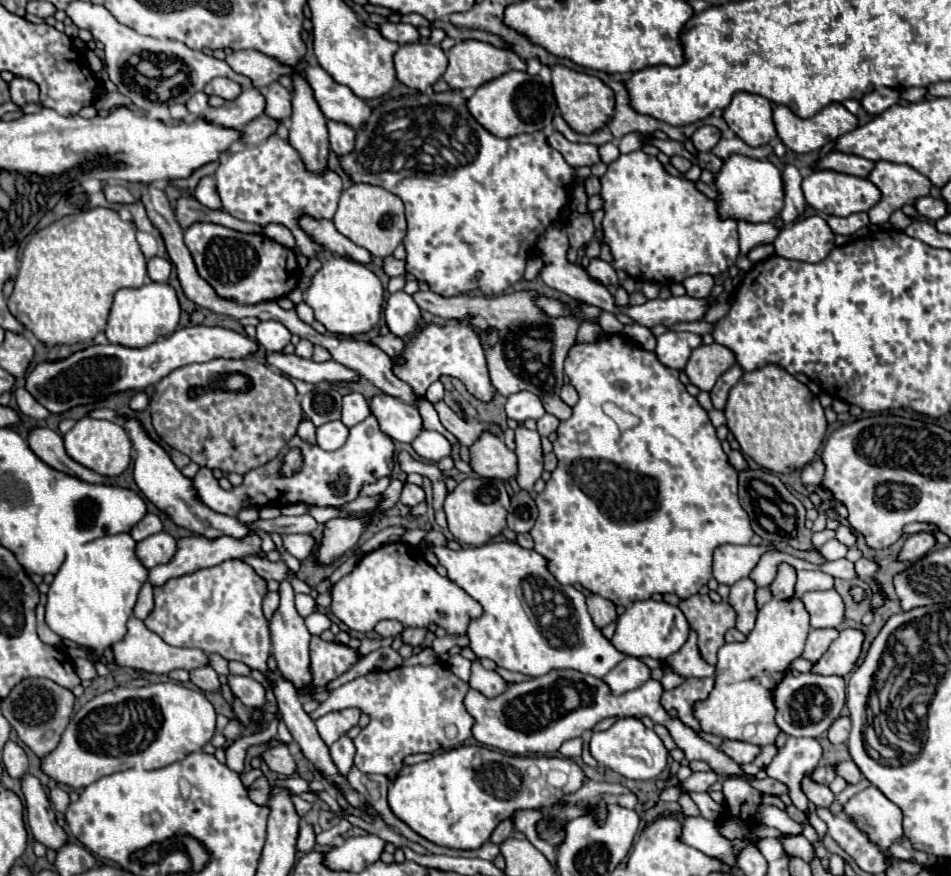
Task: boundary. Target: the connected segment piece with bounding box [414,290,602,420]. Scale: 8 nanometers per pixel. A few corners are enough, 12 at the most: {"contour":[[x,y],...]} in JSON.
{"contour":[[536,290],[444,298],[422,310],[498,328],[486,348],[502,396],[528,390],[566,420],[562,364],[580,324],[600,308],[550,318]]}

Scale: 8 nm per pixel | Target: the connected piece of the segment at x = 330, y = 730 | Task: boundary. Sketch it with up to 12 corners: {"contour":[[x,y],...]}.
{"contour":[[358,708],[318,718],[320,738],[330,746],[360,718]]}

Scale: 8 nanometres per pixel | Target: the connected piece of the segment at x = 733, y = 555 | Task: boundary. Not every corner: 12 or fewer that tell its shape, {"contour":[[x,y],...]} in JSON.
{"contour":[[724,544],[714,552],[714,578],[732,586],[748,578],[770,546]]}

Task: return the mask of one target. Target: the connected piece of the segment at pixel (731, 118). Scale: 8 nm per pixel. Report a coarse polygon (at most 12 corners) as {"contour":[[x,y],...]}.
{"contour":[[738,92],[722,116],[748,146],[776,138],[772,102]]}

